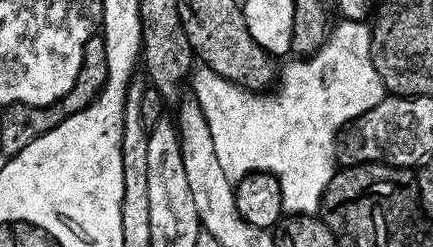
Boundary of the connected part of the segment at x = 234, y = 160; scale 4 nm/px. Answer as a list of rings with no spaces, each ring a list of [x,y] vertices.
[[[361,19],[338,21],[335,27],[333,24],[324,45],[315,55],[291,58],[291,63],[281,68],[280,82],[269,93],[245,91],[212,69],[201,65],[193,68],[192,98],[198,102],[208,121],[208,129],[212,131],[212,145],[216,145],[216,157],[220,157],[220,166],[230,183],[238,183],[254,171],[270,171],[280,181],[283,212],[290,215],[314,215],[321,208],[324,189],[336,173],[334,159],[336,163],[340,132],[384,98],[381,77],[370,56],[370,36],[369,22]]]

